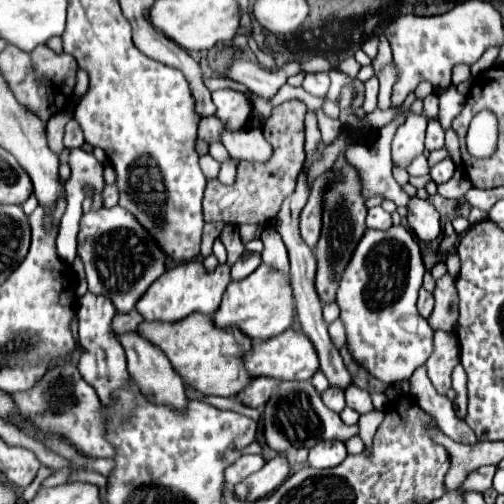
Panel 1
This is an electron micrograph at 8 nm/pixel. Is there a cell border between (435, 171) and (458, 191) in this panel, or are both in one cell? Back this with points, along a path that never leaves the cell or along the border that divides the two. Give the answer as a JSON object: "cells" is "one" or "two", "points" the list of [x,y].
{"cells":"two","points":[[438,185],[450,180],[450,178],[452,178],[452,176],[454,175],[456,168]]}

